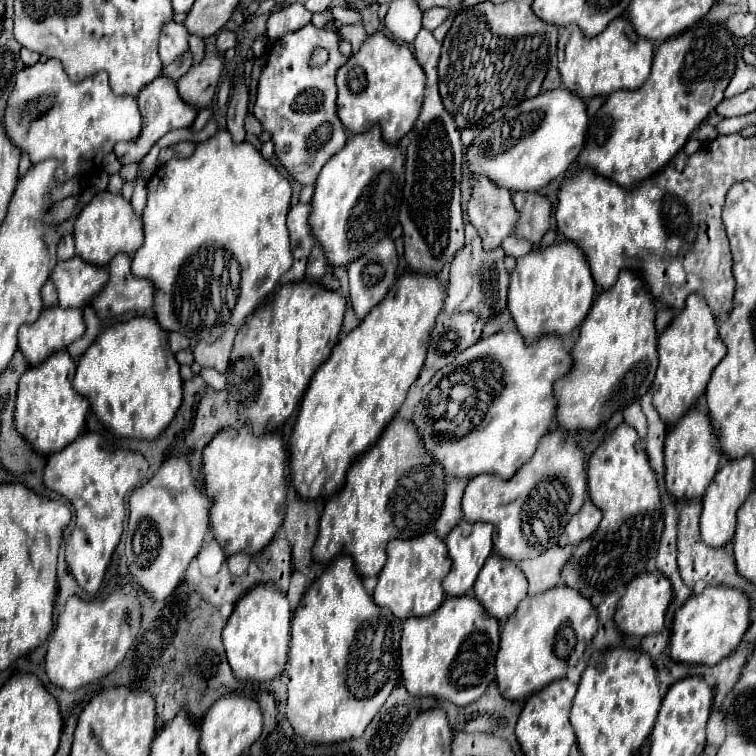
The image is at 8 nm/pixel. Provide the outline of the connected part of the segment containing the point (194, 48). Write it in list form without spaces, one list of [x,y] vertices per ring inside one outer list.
[[[190,36],[190,52],[200,62],[204,58],[204,40],[200,36]]]

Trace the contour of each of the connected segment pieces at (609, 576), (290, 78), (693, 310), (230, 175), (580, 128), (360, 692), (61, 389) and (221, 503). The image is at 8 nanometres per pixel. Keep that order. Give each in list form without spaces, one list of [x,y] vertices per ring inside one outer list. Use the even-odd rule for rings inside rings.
[[[620,424],[590,456],[588,494],[602,510],[602,522],[590,538],[574,548],[560,576],[562,584],[596,600],[598,596],[622,590],[636,574],[644,572],[648,558],[656,556],[664,526],[656,476],[642,448],[642,440],[632,426]]]
[[[312,22],[292,30],[272,42],[268,62],[260,74],[254,114],[264,130],[270,132],[274,150],[282,166],[298,180],[316,182],[322,166],[346,144],[348,134],[336,114],[336,72],[344,66],[348,56],[338,50],[338,36],[332,28],[316,28]],[[316,46],[330,52],[328,62],[322,68],[308,64]]]
[[[698,294],[688,296],[686,308],[672,320],[672,324],[658,338],[660,366],[656,370],[656,378],[652,384],[652,398],[660,418],[664,418],[668,426],[674,426],[706,392],[710,374],[720,364],[724,354],[726,346],[718,336],[718,326],[714,316],[710,314],[708,304],[704,302],[704,298],[698,298]]]
[[[220,130],[210,140],[198,144],[198,148],[194,150],[192,156],[172,158],[168,164],[164,164],[164,168],[158,168],[154,172],[154,176],[148,180],[148,202],[146,202],[146,208],[144,208],[144,214],[142,214],[146,240],[140,246],[138,254],[132,258],[132,274],[138,276],[138,278],[152,280],[156,320],[158,320],[160,326],[164,326],[166,332],[182,332],[184,336],[188,336],[192,340],[192,344],[196,344],[200,340],[214,342],[228,328],[240,326],[260,304],[266,302],[266,298],[276,290],[282,274],[288,272],[290,266],[292,266],[292,252],[290,252],[290,240],[288,240],[288,228],[286,228],[286,214],[288,214],[288,208],[290,208],[290,192],[292,192],[290,182],[286,180],[286,176],[282,176],[278,172],[278,168],[274,164],[270,164],[252,144],[232,142],[232,136],[226,130]]]
[[[564,88],[540,92],[510,108],[500,124],[496,120],[482,128],[466,150],[466,166],[470,174],[484,174],[512,192],[540,190],[550,180],[562,176],[576,160],[580,146],[584,146],[586,126],[588,116],[582,98]]]
[[[342,554],[304,594],[292,618],[292,642],[288,658],[286,720],[308,744],[336,744],[364,734],[400,680],[400,626],[394,626],[390,610],[380,608],[362,586],[352,558]]]
[[[62,350],[52,354],[52,358],[48,358],[40,366],[30,366],[20,378],[14,408],[14,426],[22,434],[22,438],[44,456],[68,446],[68,442],[72,442],[80,434],[86,422],[90,406],[88,400],[80,398],[80,394],[76,394],[76,390],[72,388],[74,372],[76,362],[66,350]]]
[[[250,426],[218,432],[202,454],[206,494],[212,498],[210,526],[226,556],[260,552],[282,526],[286,502],[286,450],[278,434],[254,436]]]

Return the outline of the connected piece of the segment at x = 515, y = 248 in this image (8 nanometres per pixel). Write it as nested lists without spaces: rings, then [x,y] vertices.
[[[510,236],[510,238],[506,238],[506,240],[502,242],[502,248],[504,248],[504,252],[506,252],[508,256],[520,258],[520,256],[532,252],[532,242],[528,242],[528,240],[520,238],[520,236]]]

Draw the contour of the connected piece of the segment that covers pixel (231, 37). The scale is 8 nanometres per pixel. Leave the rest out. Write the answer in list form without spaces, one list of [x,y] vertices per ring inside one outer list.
[[[222,30],[222,32],[218,34],[216,46],[218,46],[220,52],[226,52],[228,48],[234,48],[234,46],[236,46],[236,34],[230,32],[230,30]]]

